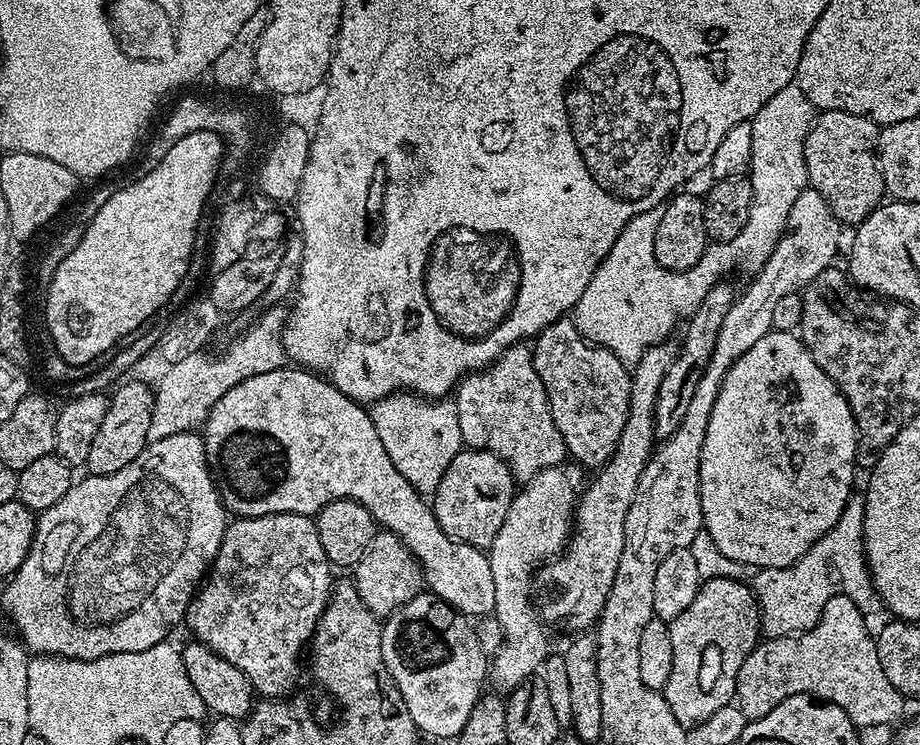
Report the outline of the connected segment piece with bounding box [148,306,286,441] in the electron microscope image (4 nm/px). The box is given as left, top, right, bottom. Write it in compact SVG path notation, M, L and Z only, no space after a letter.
M283 307L266 308L259 313L261 316L225 350L221 356L212 356L207 360L203 351L198 351L190 358L185 358L182 362L174 362L167 365L160 376L160 381L154 384L154 395L156 401L152 407L152 417L150 418L150 430L148 431L149 441L170 438L170 434L182 434L199 429L208 418L208 411L226 394L226 390L234 390L238 382L246 378L254 378L254 374L266 374L266 370L283 368L286 364L284 355L284 343L280 340L280 333L284 327L286 312Z

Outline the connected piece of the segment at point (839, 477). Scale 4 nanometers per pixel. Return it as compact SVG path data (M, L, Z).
M773 330L766 333L762 338L758 338L758 342L754 342L754 346L750 346L750 350L746 350L746 354L742 354L742 358L738 358L738 362L734 362L734 366L730 366L730 370L718 390L714 410L710 410L710 422L706 426L706 439L702 442L702 466L700 467L703 531L706 536L708 532L713 546L726 559L733 560L736 564L749 564L752 570L785 568L798 562L798 558L802 558L802 554L806 554L806 550L810 550L810 546L814 546L814 542L818 542L818 538L822 538L822 534L826 534L826 530L830 530L834 526L834 522L838 522L838 518L842 518L842 510L857 487L857 447L858 437L854 414L850 410L846 398L838 390L836 383L821 370L818 362L814 362L814 358L810 358L799 335L795 331Z

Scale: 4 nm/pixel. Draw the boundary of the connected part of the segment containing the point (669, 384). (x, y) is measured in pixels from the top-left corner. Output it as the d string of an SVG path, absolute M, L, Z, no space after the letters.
M728 282L715 284L710 294L702 298L696 311L687 317L688 329L684 332L684 341L681 342L680 348L678 344L675 349L670 370L666 370L662 378L662 386L658 386L658 398L654 406L654 430L657 441L663 442L681 425L682 418L685 417L686 409L693 398L694 390L698 387L698 380L702 378L706 365L710 363L710 354L714 354L714 342L718 338L718 330L722 330L726 310L730 310L737 295L737 289L732 289Z

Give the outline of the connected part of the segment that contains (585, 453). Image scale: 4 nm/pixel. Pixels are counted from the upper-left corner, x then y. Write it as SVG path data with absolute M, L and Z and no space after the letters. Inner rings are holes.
M564 317L560 320L555 320L546 330L539 333L532 344L533 356L535 358L535 370L542 380L543 389L546 390L547 404L550 406L551 418L554 419L554 426L558 428L558 432L563 438L564 448L569 457L574 456L575 463L578 463L585 469L598 470L602 468L606 461L613 456L614 450L617 448L618 439L621 438L622 430L625 429L626 418L629 417L629 402L630 402L630 386L632 385L631 371L627 365L624 365L612 351L606 350L604 347L597 344L590 344L581 333L577 330L576 324L569 317Z

